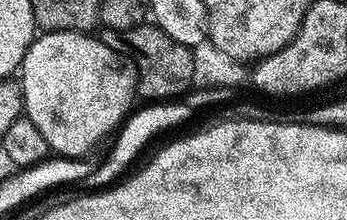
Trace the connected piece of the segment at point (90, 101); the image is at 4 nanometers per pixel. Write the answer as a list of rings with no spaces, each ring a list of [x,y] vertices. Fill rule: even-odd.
[[[86,32],[37,35],[20,63],[18,83],[24,94],[23,115],[38,126],[49,149],[60,158],[87,157],[88,148],[123,125],[138,96],[135,63]]]

